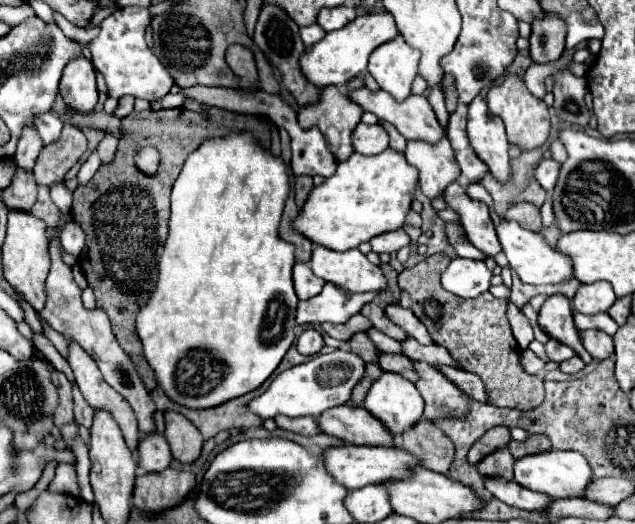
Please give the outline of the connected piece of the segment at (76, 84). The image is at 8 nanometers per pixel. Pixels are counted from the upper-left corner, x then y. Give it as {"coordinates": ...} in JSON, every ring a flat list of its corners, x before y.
{"coordinates":[[85,56,73,58,63,70,59,92,67,106,81,112,93,110,99,96,93,62]]}

